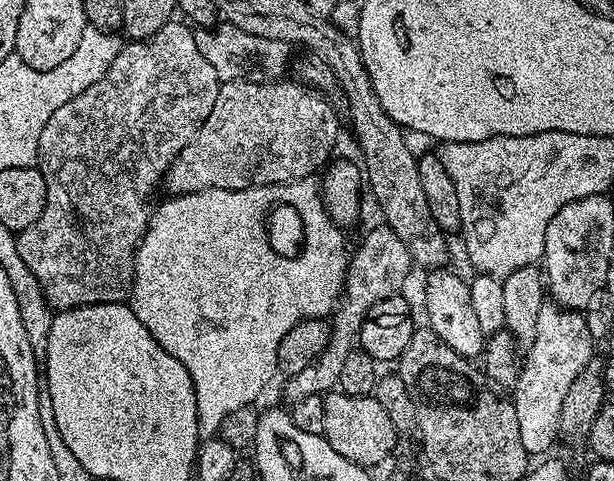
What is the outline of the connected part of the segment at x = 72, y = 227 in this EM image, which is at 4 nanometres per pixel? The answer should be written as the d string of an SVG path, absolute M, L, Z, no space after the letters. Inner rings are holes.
M173 18L166 22L166 26L157 28L156 33L149 40L134 40L125 43L124 49L116 52L114 62L106 70L106 74L94 82L82 94L70 98L66 106L58 106L54 114L50 114L50 122L42 128L42 134L38 140L38 167L42 178L46 178L46 210L42 210L42 218L34 222L34 226L28 226L26 230L18 233L16 245L18 254L22 254L22 262L30 266L34 278L42 286L44 296L48 304L54 310L65 310L68 308L82 308L91 304L118 304L129 295L132 287L132 267L136 261L136 247L140 245L140 240L144 232L148 229L150 219L150 206L152 195L156 192L156 187L161 187L162 181L167 177L168 167L175 162L181 150L191 142L198 134L198 130L206 118L210 118L210 110L214 110L214 101L218 98L221 80L218 74L214 74L214 66L202 58L202 50L198 50L196 32L183 19Z

